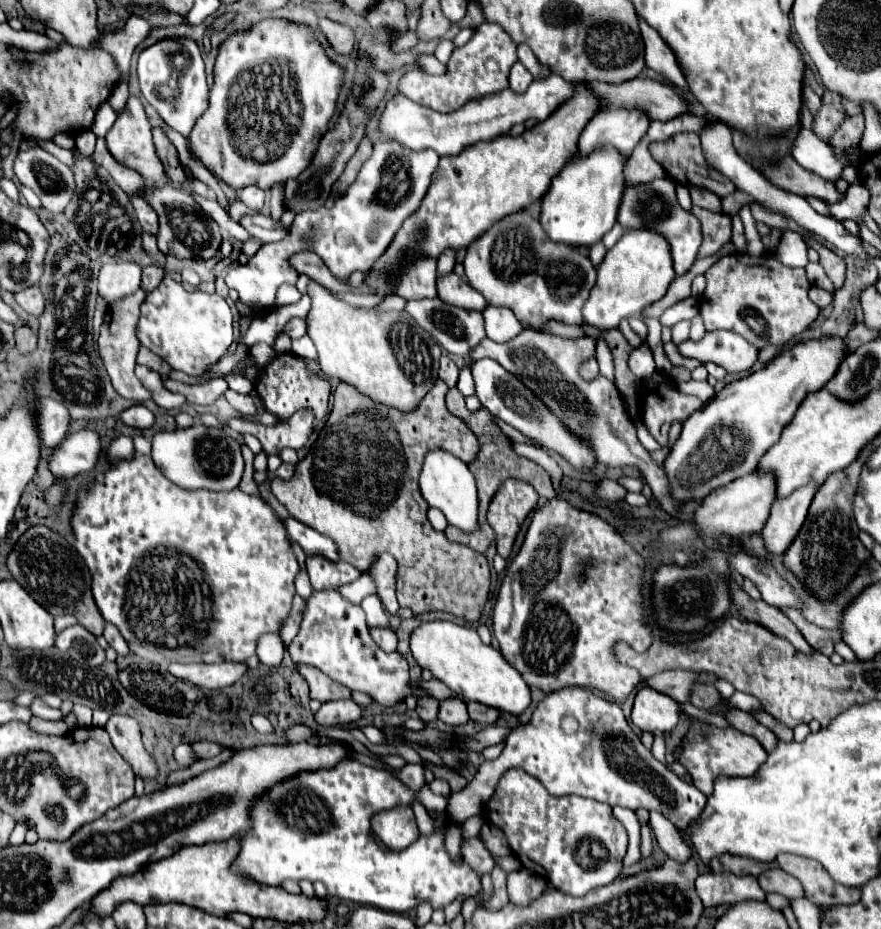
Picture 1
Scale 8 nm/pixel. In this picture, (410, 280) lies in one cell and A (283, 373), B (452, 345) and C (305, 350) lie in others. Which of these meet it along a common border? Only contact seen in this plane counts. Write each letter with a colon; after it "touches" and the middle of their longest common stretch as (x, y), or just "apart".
A: apart
B: touches (422, 298)
C: apart

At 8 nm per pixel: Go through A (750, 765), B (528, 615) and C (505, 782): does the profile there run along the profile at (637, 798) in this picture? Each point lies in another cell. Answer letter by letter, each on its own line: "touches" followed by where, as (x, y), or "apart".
A: touches (699, 790)
B: touches (575, 685)
C: touches (545, 788)

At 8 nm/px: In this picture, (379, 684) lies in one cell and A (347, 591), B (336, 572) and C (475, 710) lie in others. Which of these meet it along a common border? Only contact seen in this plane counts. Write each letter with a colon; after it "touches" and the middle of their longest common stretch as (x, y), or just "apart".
A: touches (345, 598)
B: touches (324, 590)
C: apart

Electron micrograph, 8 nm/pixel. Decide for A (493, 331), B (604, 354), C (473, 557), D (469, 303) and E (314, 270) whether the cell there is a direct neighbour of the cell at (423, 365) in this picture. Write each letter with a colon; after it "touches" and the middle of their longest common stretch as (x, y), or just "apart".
A: apart
B: apart
C: touches (386, 405)
D: apart
E: touches (321, 285)

